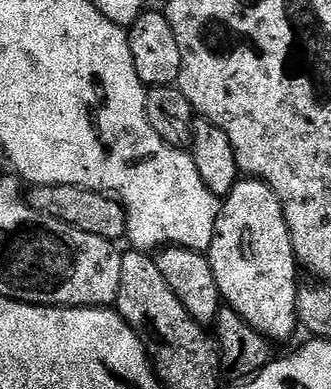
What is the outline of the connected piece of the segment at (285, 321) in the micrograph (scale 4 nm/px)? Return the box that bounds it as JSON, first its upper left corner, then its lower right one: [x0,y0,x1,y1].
[208,179,300,342]

